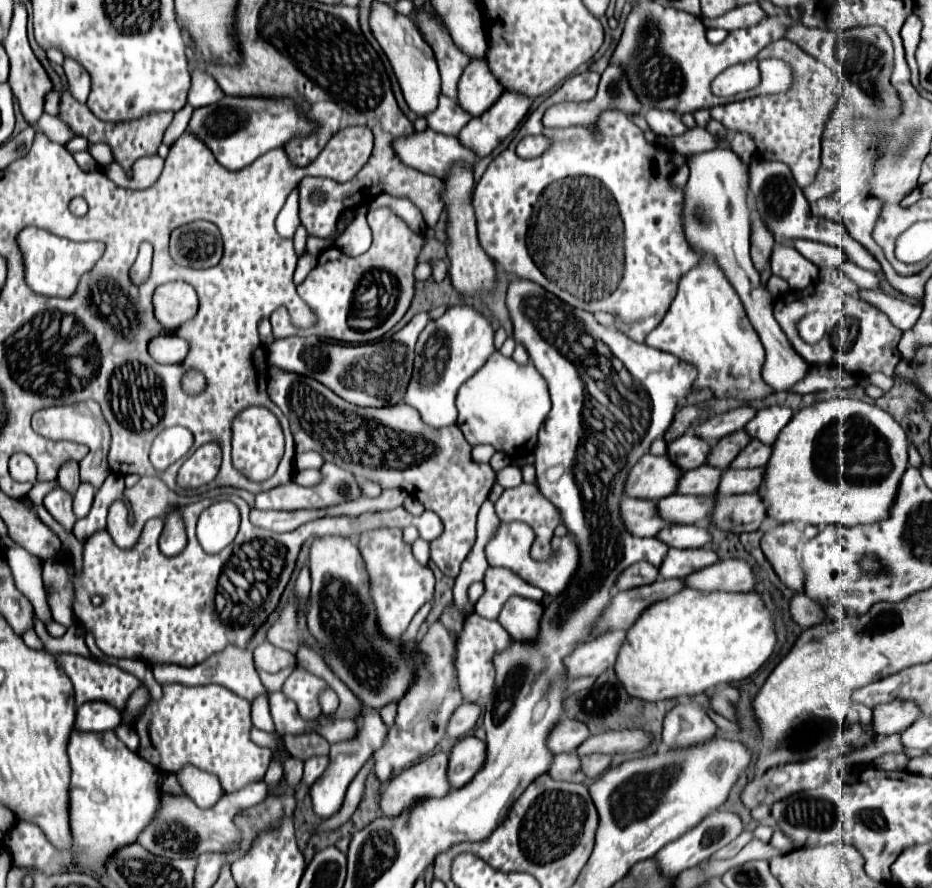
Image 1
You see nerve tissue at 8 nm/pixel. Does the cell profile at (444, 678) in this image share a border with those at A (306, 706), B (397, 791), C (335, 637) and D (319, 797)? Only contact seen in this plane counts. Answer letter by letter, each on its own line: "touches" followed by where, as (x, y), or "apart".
A: apart
B: touches (404, 770)
C: touches (426, 659)
D: touches (382, 745)

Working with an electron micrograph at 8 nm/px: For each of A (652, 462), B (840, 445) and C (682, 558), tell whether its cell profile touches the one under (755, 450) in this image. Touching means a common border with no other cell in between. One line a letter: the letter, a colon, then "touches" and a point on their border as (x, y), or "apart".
A: apart
B: touches (770, 457)
C: apart

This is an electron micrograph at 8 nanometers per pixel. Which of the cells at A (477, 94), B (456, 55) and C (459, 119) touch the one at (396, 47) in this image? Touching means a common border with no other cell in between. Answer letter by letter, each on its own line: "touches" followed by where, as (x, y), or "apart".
A: apart
B: touches (430, 48)
C: touches (436, 107)

